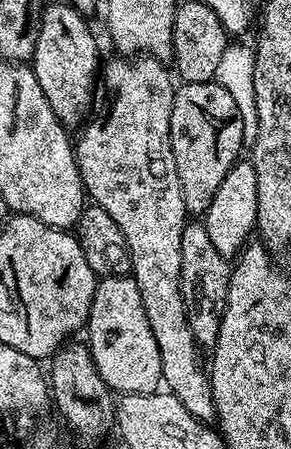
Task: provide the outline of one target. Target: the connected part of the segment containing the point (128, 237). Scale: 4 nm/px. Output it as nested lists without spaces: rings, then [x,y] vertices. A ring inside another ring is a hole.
[[[137,54],[135,57],[116,57],[103,64],[102,83],[112,90],[112,96],[104,112],[87,120],[84,136],[74,143],[76,164],[84,182],[84,190],[95,206],[106,209],[122,229],[124,243],[132,258],[131,278],[142,293],[142,305],[146,309],[146,321],[150,321],[150,333],[158,341],[158,357],[162,357],[162,381],[167,390],[186,405],[186,410],[204,424],[211,424],[216,417],[212,381],[209,372],[200,364],[201,348],[194,333],[190,333],[190,321],[182,301],[180,274],[182,273],[182,229],[186,212],[182,201],[182,189],[178,185],[178,169],[174,165],[174,153],[170,141],[170,113],[174,105],[177,84],[174,75],[161,60],[153,55]]]

